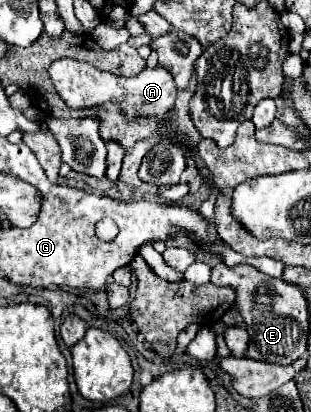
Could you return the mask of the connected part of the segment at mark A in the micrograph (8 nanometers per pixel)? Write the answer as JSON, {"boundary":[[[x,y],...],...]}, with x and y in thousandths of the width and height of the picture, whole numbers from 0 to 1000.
{"boundary":[[[199,141],[199,146],[167,150],[154,175],[161,175],[161,194],[167,194],[180,223],[199,233],[199,243],[219,252],[219,262],[238,262],[238,267],[277,267],[296,257],[367,248],[418,286],[437,277],[527,282],[559,257],[566,228],[572,228],[553,180],[540,170],[521,170],[521,160],[469,165],[431,189],[399,189],[399,184],[373,184],[354,175],[322,175],[315,165],[302,165],[296,155],[277,155],[277,150]]]}

